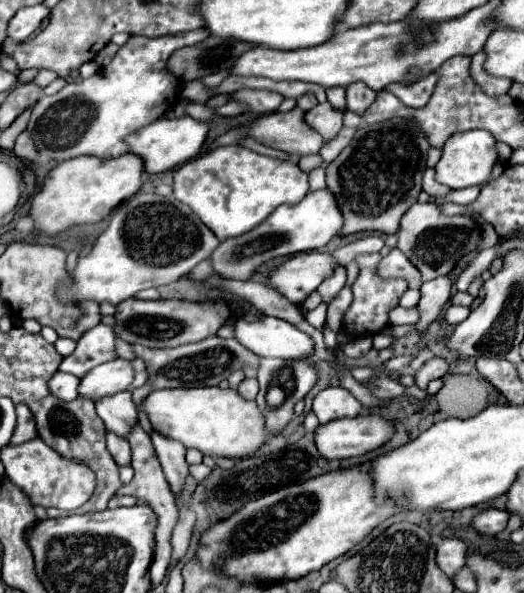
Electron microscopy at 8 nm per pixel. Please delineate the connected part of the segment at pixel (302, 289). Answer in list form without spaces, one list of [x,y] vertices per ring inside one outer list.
[[[297,253],[269,271],[267,279],[273,289],[293,301],[303,301],[319,283],[329,277],[337,261],[325,253]]]

